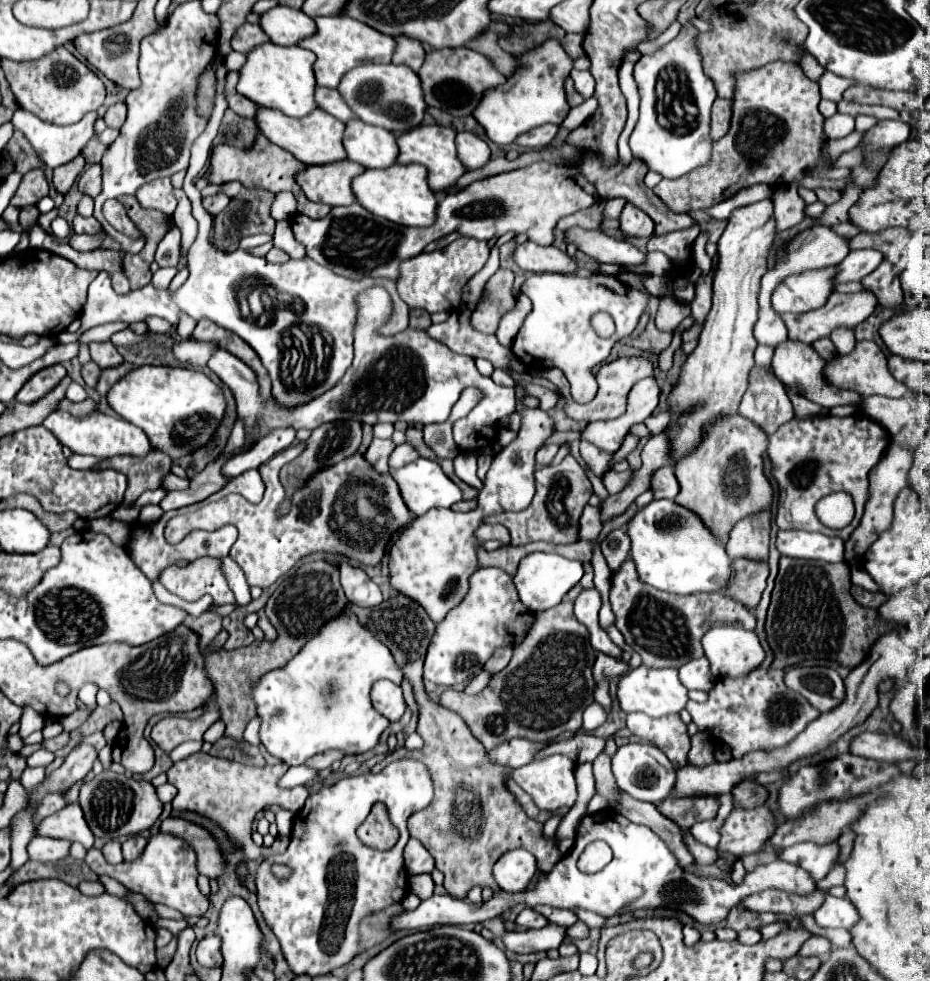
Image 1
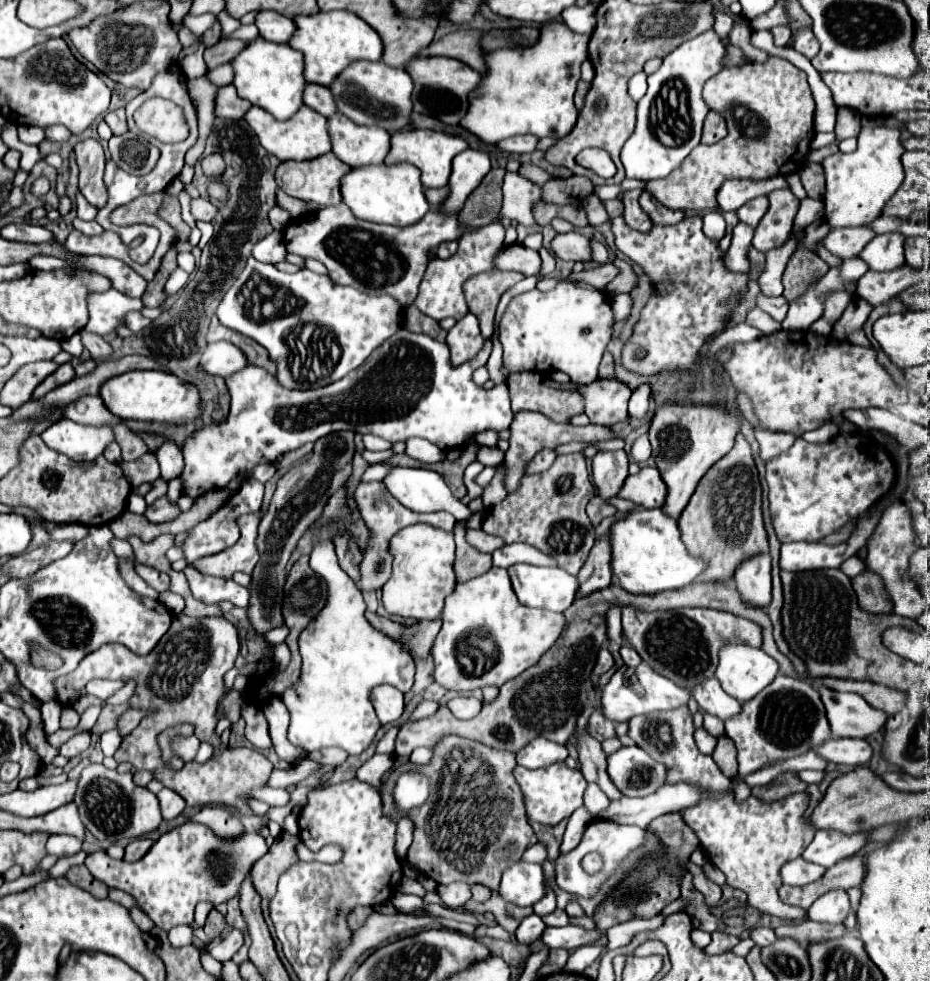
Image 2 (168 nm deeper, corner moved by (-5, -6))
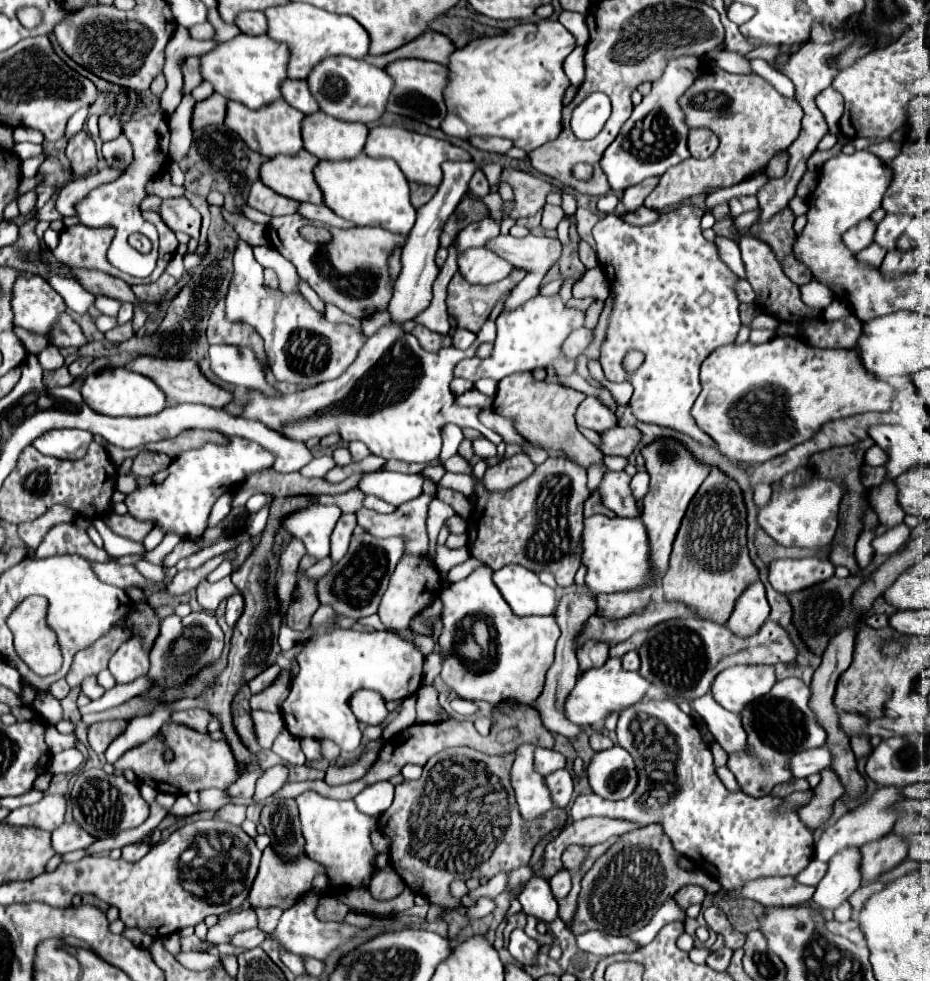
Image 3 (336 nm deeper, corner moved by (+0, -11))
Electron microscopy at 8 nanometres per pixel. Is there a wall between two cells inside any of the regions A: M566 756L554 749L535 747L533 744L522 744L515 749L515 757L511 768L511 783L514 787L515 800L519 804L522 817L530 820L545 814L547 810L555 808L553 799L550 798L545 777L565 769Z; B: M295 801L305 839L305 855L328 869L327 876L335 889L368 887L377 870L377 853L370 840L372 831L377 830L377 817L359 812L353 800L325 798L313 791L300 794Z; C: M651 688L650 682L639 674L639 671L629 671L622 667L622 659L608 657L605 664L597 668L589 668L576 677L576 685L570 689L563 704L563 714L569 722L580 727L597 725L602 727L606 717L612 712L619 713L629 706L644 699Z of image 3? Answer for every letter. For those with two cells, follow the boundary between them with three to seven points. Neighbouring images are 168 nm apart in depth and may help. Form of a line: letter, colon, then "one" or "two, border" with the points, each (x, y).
A: two, border (535, 747), (533, 767), (544, 777)
B: one
C: one

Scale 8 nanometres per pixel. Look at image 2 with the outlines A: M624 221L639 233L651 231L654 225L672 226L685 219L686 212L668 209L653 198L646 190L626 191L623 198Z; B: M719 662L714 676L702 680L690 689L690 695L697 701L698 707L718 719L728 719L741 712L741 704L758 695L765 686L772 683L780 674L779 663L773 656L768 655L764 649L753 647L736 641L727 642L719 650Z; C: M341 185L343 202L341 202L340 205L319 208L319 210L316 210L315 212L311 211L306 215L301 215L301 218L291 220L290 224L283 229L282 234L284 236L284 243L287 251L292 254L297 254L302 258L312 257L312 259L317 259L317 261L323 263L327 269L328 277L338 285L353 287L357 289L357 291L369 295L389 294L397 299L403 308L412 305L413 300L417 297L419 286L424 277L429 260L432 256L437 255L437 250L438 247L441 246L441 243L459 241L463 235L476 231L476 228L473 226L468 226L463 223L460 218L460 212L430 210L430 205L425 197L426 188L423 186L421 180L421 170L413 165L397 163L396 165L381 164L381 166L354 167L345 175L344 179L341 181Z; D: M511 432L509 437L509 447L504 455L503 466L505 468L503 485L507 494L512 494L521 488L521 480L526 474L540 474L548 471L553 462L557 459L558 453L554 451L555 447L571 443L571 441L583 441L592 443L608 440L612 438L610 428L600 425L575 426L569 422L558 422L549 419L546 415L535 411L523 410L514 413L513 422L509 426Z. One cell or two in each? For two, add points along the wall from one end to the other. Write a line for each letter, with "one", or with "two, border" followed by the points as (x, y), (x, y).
A: two, border (642, 191), (638, 196), (640, 207), (654, 224)
B: two, border (714, 675), (720, 686), (738, 702), (742, 703)
C: two, border (341, 202), (359, 218), (395, 226), (412, 224), (429, 209)
D: two, border (553, 450), (550, 448), (542, 449), (527, 464), (526, 473)

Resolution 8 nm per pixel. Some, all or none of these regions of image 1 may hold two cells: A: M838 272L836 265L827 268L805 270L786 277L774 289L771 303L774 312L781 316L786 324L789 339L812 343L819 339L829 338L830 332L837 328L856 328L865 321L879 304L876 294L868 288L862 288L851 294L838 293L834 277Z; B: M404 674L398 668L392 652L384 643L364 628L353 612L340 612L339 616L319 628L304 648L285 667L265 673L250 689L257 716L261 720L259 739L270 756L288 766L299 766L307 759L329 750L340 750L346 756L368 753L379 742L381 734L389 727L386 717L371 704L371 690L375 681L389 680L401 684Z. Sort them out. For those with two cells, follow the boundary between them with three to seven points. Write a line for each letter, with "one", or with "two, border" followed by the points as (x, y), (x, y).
A: two, border (834, 287), (824, 304), (818, 308), (802, 313), (785, 312), (780, 315)
B: one

